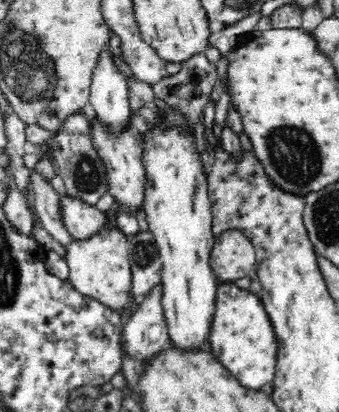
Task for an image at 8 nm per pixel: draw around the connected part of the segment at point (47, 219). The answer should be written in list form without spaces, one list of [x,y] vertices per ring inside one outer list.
[[[34,168],[30,170],[29,177],[34,192],[35,203],[33,206],[36,210],[34,213],[58,244],[69,247],[75,238],[66,229],[64,219],[62,219],[62,196],[54,191],[50,181],[41,176]]]

